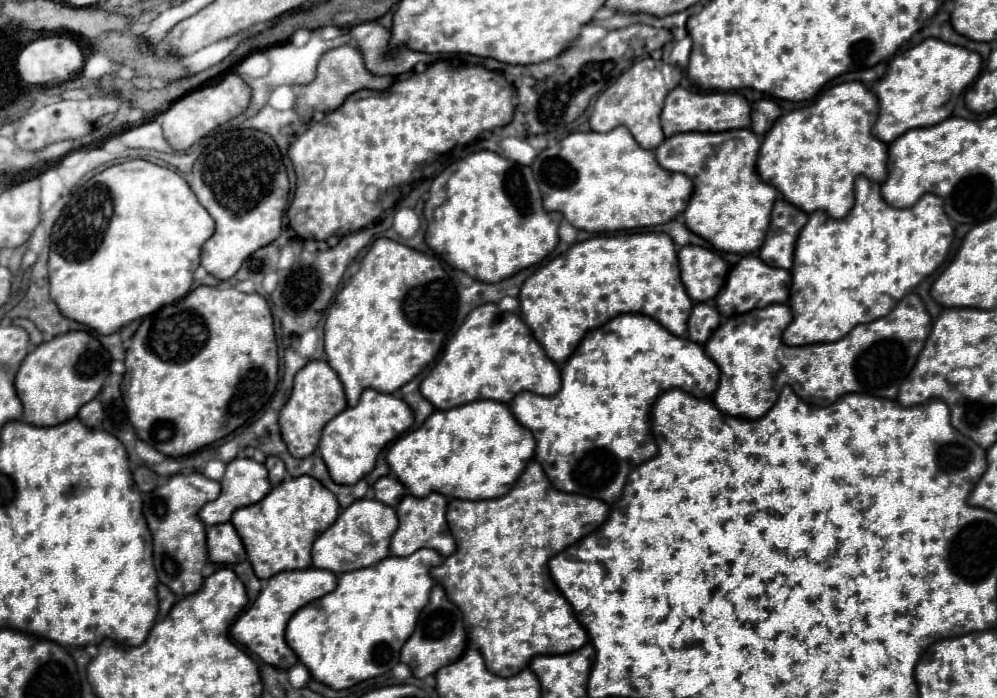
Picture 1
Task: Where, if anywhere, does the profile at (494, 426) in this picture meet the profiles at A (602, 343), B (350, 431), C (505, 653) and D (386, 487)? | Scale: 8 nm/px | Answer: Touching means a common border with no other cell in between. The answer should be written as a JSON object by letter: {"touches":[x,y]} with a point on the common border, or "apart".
{"A":{"touches":[525,428]},"B":{"touches":[400,436]},"C":{"touches":[494,497]},"D":{"touches":[400,481]}}

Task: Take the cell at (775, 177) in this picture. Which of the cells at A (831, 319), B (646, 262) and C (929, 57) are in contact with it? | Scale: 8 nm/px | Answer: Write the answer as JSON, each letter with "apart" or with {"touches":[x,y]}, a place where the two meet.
{"A":{"touches":[853,199]},"B":"apart","C":{"touches":[876,118]}}

